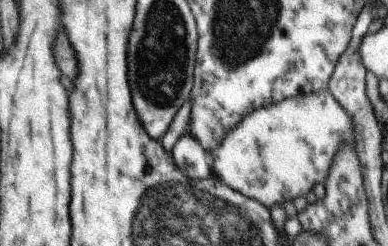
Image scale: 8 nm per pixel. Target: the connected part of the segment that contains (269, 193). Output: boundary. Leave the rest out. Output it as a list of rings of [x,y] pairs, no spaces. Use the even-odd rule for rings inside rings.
[[[321,89],[308,95],[289,97],[277,104],[267,105],[246,114],[209,153],[211,172],[223,184],[261,203],[269,210],[274,204],[282,207],[286,200],[305,195],[315,182],[322,183],[341,143],[351,145],[354,150],[352,120],[331,93],[327,89]]]

